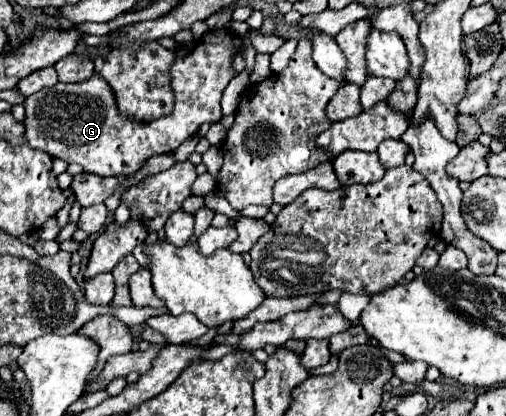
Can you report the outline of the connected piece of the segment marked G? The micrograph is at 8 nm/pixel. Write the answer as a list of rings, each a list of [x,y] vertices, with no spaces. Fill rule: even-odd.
[[[224,28],[224,30],[220,30],[220,34],[218,34],[218,30],[208,30],[186,56],[176,56],[172,70],[170,70],[172,90],[176,94],[176,108],[172,110],[172,114],[166,114],[164,118],[158,118],[152,122],[132,122],[130,118],[124,118],[124,114],[120,114],[120,110],[116,110],[116,96],[112,96],[112,88],[100,78],[98,72],[94,72],[94,76],[88,82],[74,82],[74,84],[58,82],[50,88],[40,90],[26,98],[26,102],[24,102],[26,138],[32,148],[44,150],[52,158],[60,158],[68,164],[78,162],[90,174],[130,176],[130,174],[138,172],[138,168],[142,168],[150,156],[176,152],[176,148],[186,138],[192,138],[204,122],[210,122],[210,124],[220,122],[222,92],[228,86],[228,82],[236,76],[232,60],[238,52],[242,52],[242,38],[238,34],[232,34],[232,30]]]

